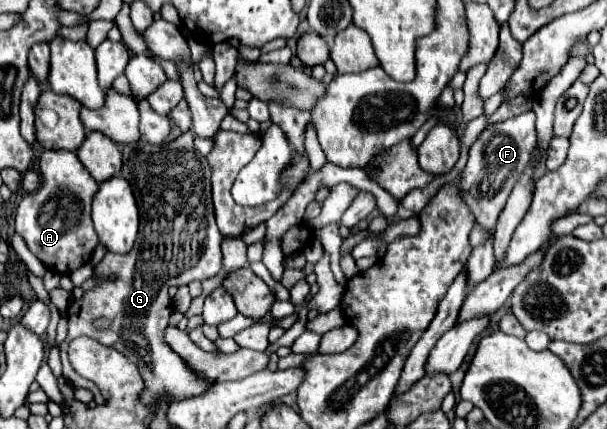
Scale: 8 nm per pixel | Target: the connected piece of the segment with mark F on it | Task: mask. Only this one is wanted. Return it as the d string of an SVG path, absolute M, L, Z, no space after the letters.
M524 112L504 124L494 124L486 128L480 138L470 146L470 156L462 172L462 192L466 204L472 208L476 222L482 228L494 228L496 220L526 166L530 164L536 146L536 116L534 112Z

